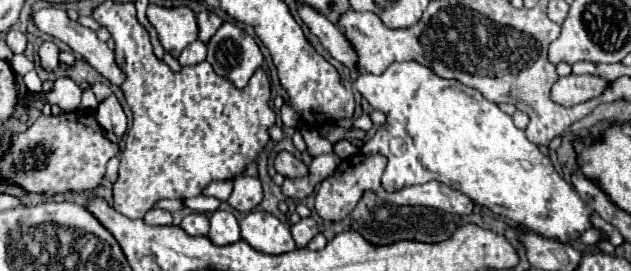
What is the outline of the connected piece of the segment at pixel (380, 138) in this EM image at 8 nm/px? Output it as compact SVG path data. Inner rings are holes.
M395 62L379 76L361 74L353 86L375 110L381 110L387 116L387 124L381 126L377 134L361 148L363 154L383 154L387 158L387 168L383 174L383 188L387 192L437 180L453 190L467 194L473 202L489 208L491 212L507 216L545 238L569 242L577 240L585 228L591 228L591 210L579 198L579 194L557 174L551 160L539 152L537 144L529 142L525 132L513 124L511 116L501 112L497 104L485 100L479 90L469 88L457 80L441 78L433 72L433 68L417 62ZM391 138L401 138L407 146L405 152L393 154L389 146Z

